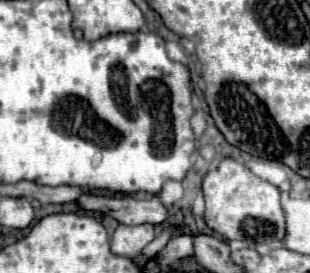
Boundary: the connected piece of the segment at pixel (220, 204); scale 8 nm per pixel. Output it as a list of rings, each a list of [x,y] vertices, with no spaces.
[[[221,159],[221,163],[205,175],[203,193],[205,193],[205,221],[221,237],[229,241],[249,239],[255,243],[267,243],[265,237],[271,237],[271,241],[283,239],[285,219],[279,203],[281,197],[279,189],[253,175],[245,165],[237,163],[235,159]]]

